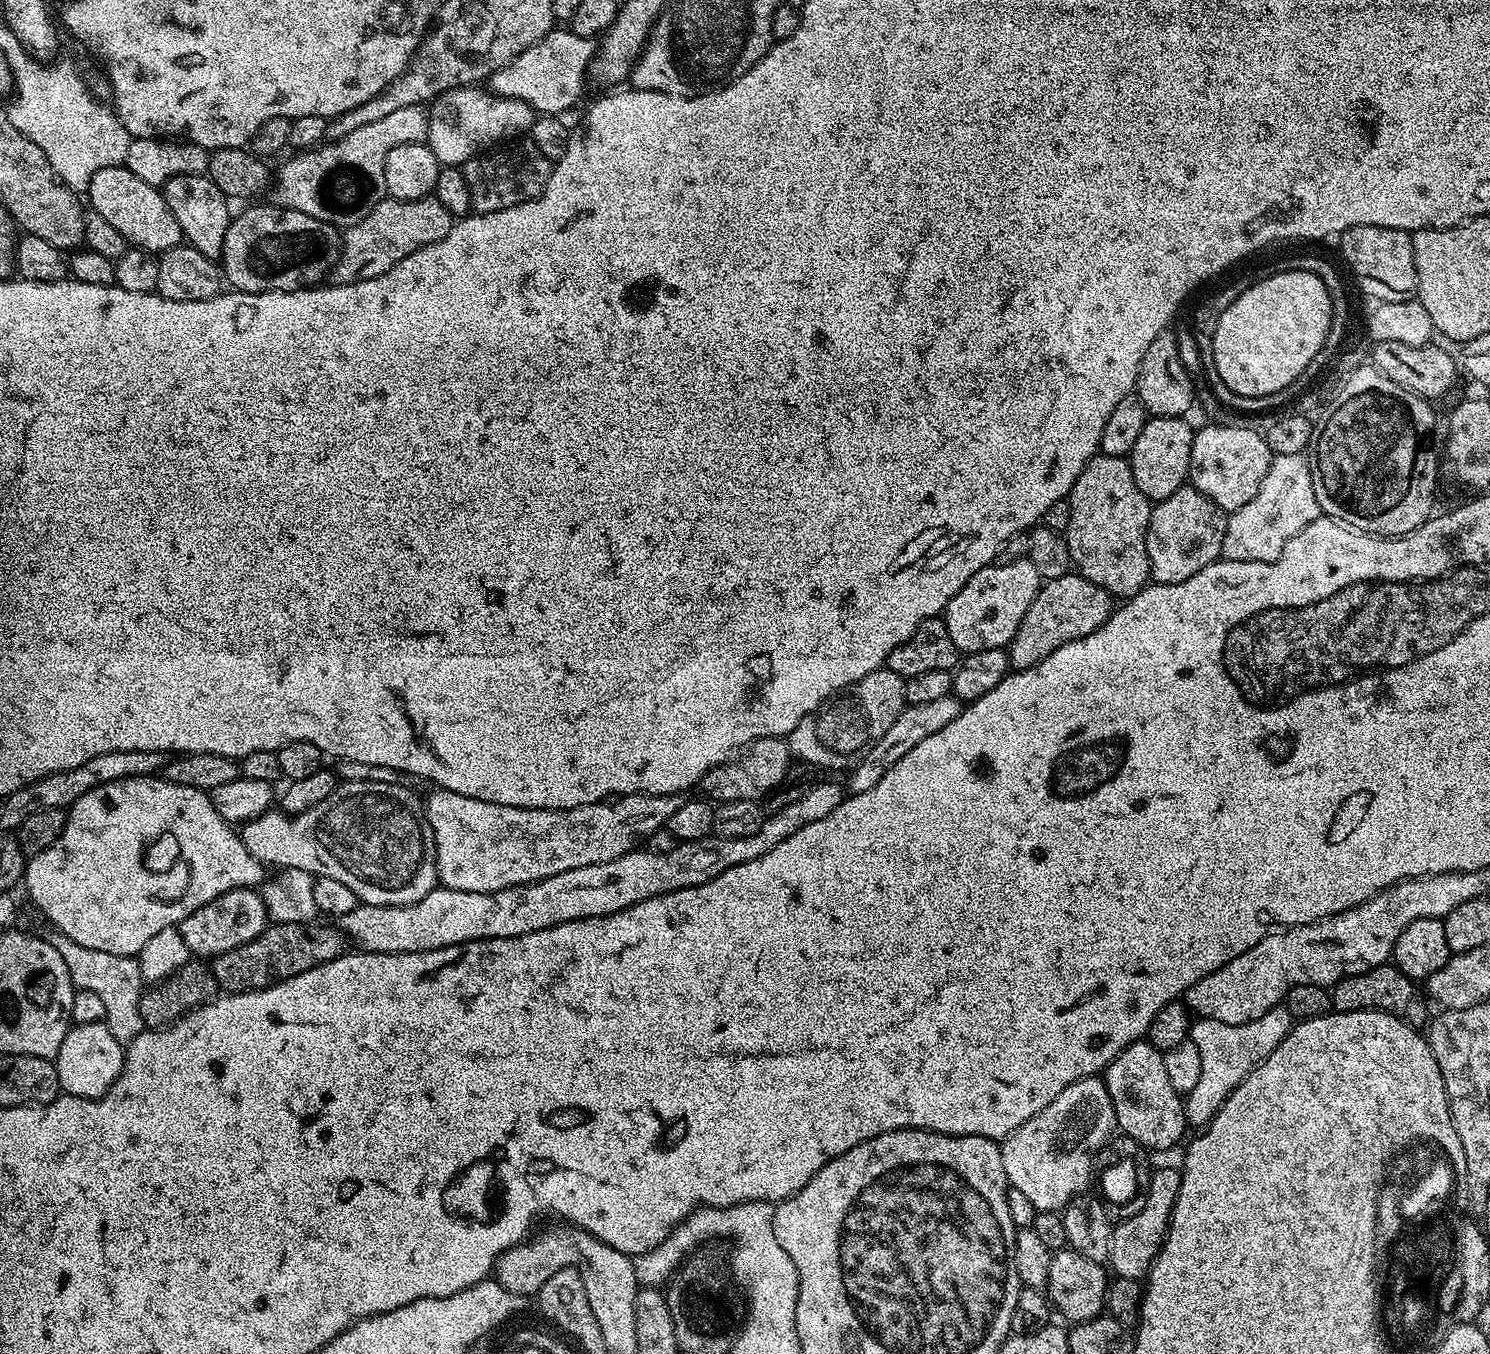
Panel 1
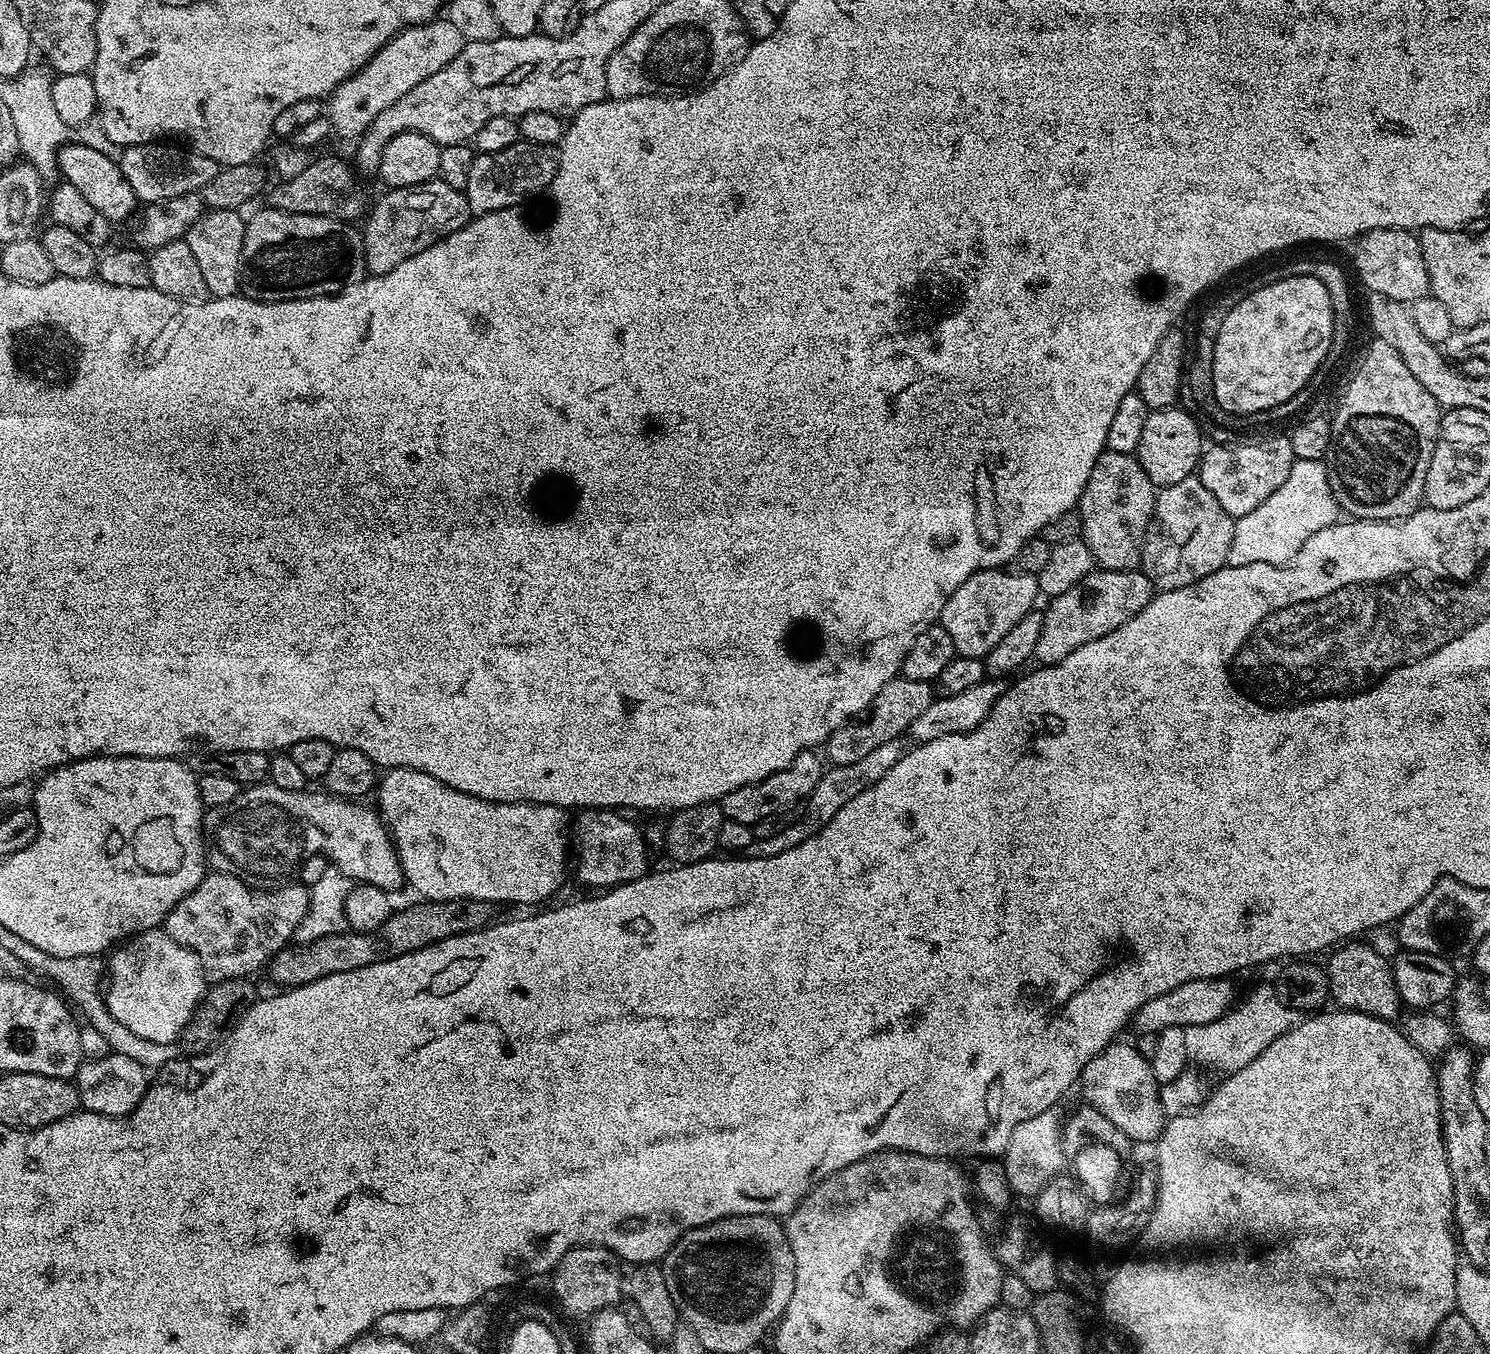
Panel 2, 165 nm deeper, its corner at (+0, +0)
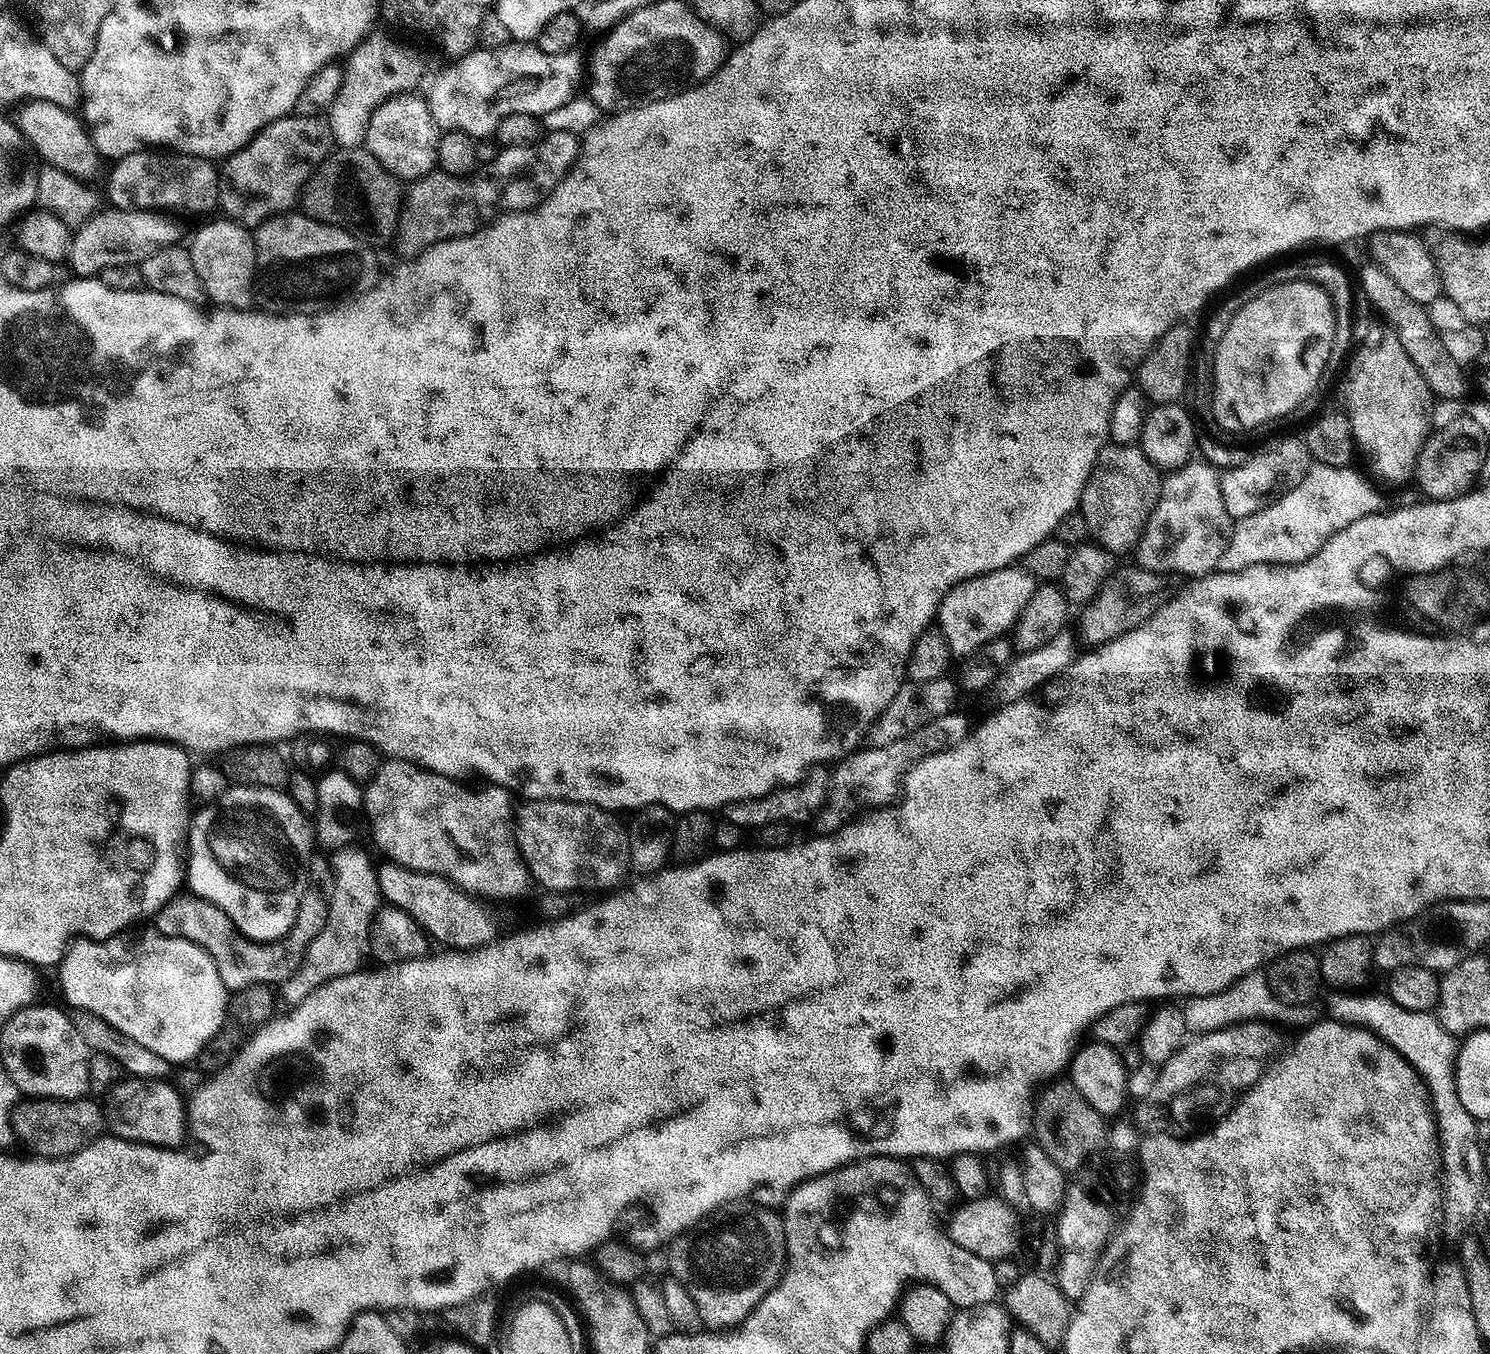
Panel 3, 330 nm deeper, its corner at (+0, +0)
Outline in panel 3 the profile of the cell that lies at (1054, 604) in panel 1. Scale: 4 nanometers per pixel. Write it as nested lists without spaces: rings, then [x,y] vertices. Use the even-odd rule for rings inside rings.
[[[1131,566],[1125,572],[1117,571],[1103,590],[1091,601],[1083,605],[1080,626],[1085,640],[1090,646],[1108,644],[1114,638],[1133,632],[1138,626],[1147,624],[1149,618],[1168,601],[1170,589],[1163,575],[1139,566]]]

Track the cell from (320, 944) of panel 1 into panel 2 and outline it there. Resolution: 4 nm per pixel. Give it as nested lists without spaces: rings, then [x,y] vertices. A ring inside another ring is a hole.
[[[438,900],[435,902],[416,902],[413,908],[404,908],[393,911],[386,922],[382,922],[382,926],[376,932],[354,932],[345,930],[327,936],[326,938],[318,938],[314,942],[300,946],[286,946],[284,949],[273,956],[266,965],[266,973],[276,984],[281,984],[281,989],[287,990],[297,988],[303,984],[314,982],[318,978],[326,978],[335,972],[353,972],[362,966],[370,966],[379,960],[389,960],[390,958],[398,958],[402,954],[410,954],[417,952],[423,948],[428,948],[431,944],[442,942],[446,938],[454,938],[461,936],[464,932],[480,932],[493,923],[494,906],[489,900]]]

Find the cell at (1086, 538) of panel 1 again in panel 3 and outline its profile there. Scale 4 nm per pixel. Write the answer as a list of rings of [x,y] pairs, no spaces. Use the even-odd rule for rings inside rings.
[[[1109,442],[1105,444],[1092,466],[1092,473],[1082,490],[1078,505],[1078,510],[1086,518],[1086,526],[1091,539],[1110,553],[1131,553],[1135,549],[1136,543],[1139,542],[1142,530],[1158,502],[1161,483],[1161,469],[1154,467],[1150,458],[1146,458],[1146,454],[1135,443],[1117,444]]]

